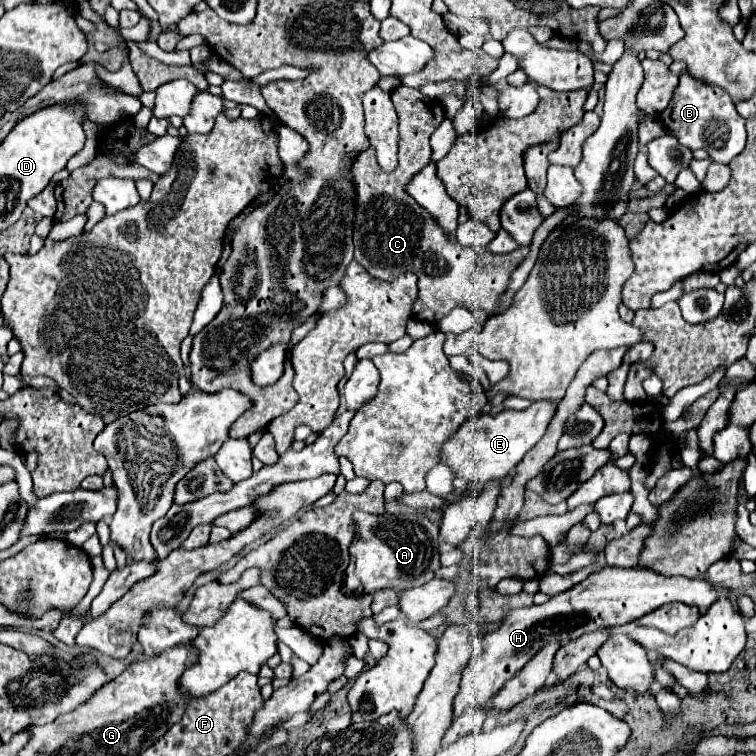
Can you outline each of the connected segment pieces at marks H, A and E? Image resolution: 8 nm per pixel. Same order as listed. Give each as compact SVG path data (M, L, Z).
M604 567L568 591L550 597L542 605L530 605L506 613L502 623L486 633L480 639L480 647L472 651L472 657L462 671L460 691L452 703L452 717L456 719L462 715L466 707L486 705L504 687L504 683L510 681L540 651L540 647L548 643L558 641L566 645L584 633L626 625L672 601L696 605L700 611L706 611L720 595L730 595L730 591L706 579L664 577L652 569Z
M354 511L352 519L356 521L356 535L350 545L350 565L344 583L346 593L374 593L380 587L404 591L434 579L434 571L440 567L440 543L438 525L428 517L416 515L414 511L382 515Z
M538 401L524 411L504 409L498 415L480 415L478 419L462 423L440 449L440 463L448 465L456 479L462 479L468 485L482 485L494 479L506 477L522 457L542 439L556 405L550 401Z

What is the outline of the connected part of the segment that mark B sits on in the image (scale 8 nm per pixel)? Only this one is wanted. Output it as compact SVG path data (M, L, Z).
M688 71L680 73L680 81L672 93L672 101L668 107L659 114L660 121L667 129L674 131L676 139L696 151L706 149L710 159L716 163L728 165L732 157L744 151L746 145L746 127L744 119L736 113L732 99L722 87L708 85L696 77L692 77Z

